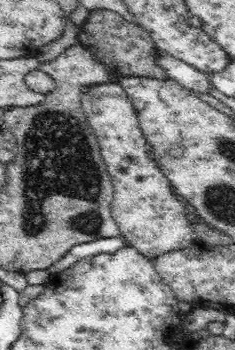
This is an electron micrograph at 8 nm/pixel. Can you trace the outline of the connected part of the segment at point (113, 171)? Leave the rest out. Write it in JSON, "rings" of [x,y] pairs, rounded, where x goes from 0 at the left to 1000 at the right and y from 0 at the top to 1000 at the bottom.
{"rings":[[[400,240],[391,249],[370,249],[349,274],[349,320],[366,329],[383,363],[417,386],[438,466],[485,517],[485,571],[477,571],[472,603],[536,697],[583,709],[643,743],[689,726],[809,709],[834,697],[843,674],[826,663],[821,631],[813,620],[791,620],[774,571],[740,546],[711,503],[685,491],[672,457],[655,454],[638,409],[626,406],[596,366],[579,311],[515,240]]]}

